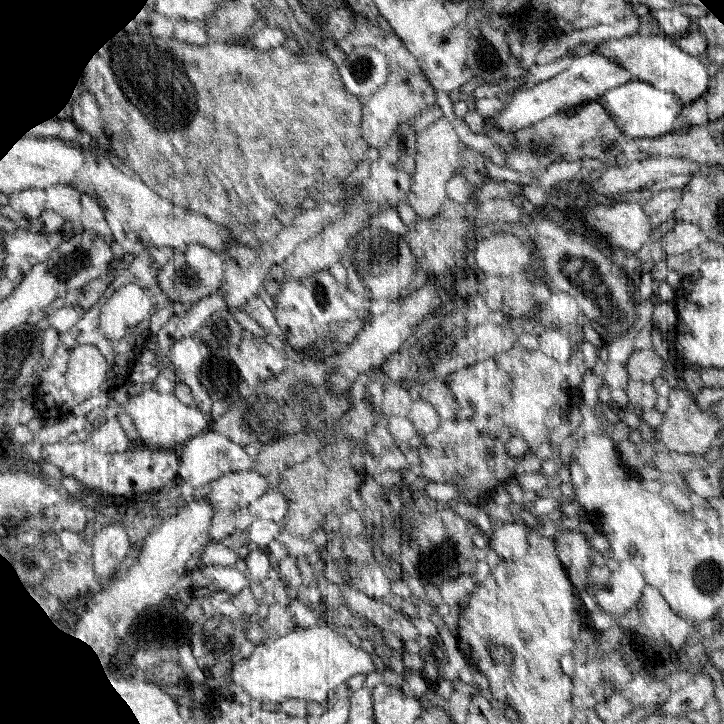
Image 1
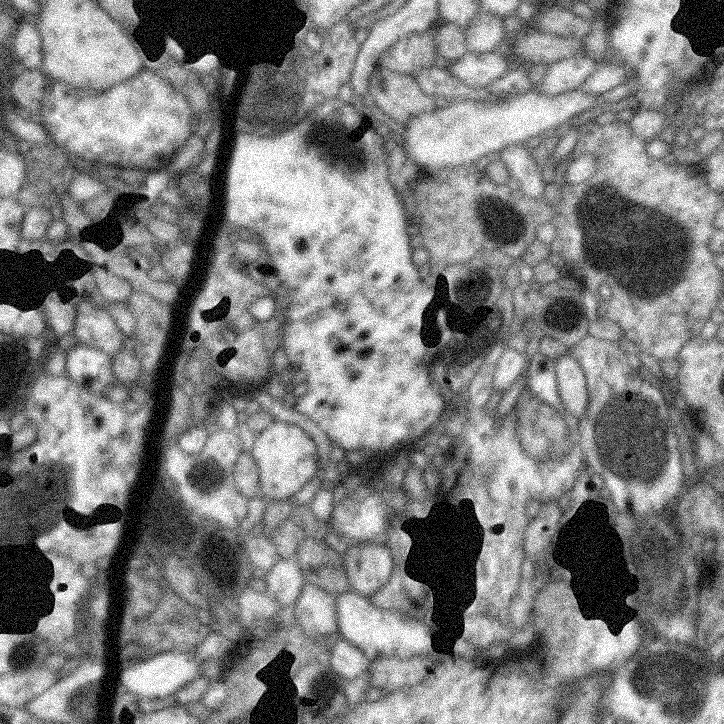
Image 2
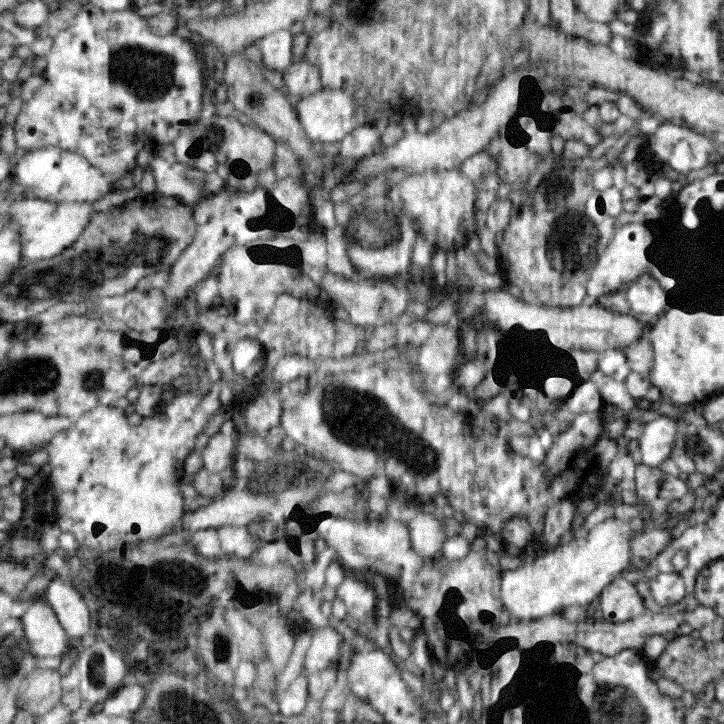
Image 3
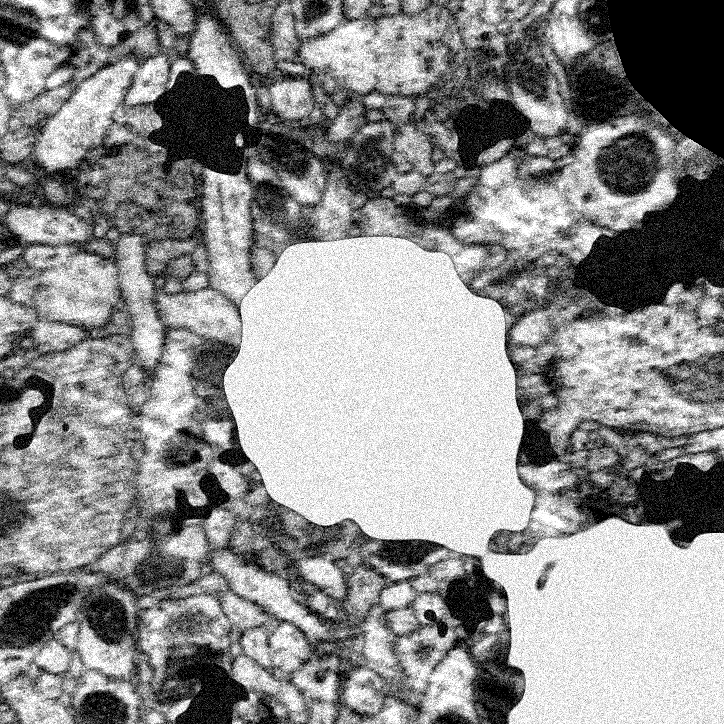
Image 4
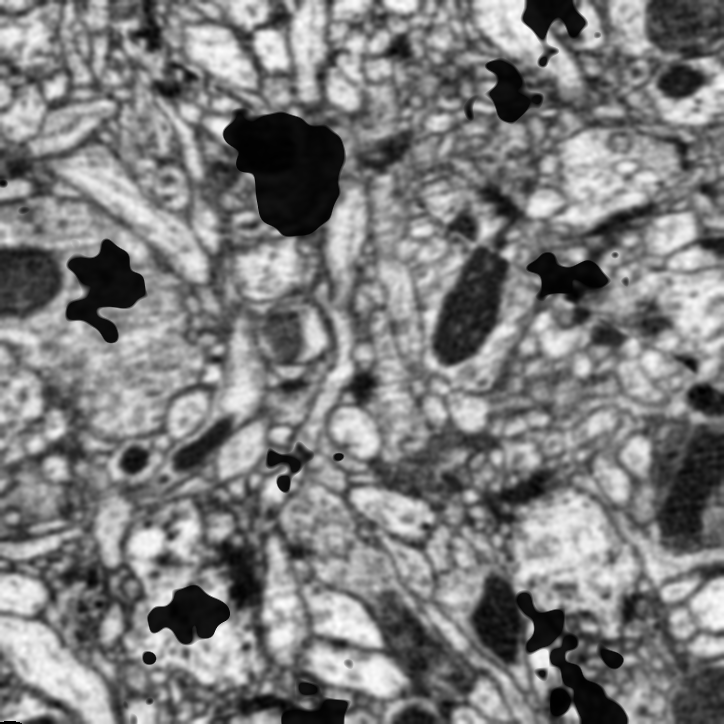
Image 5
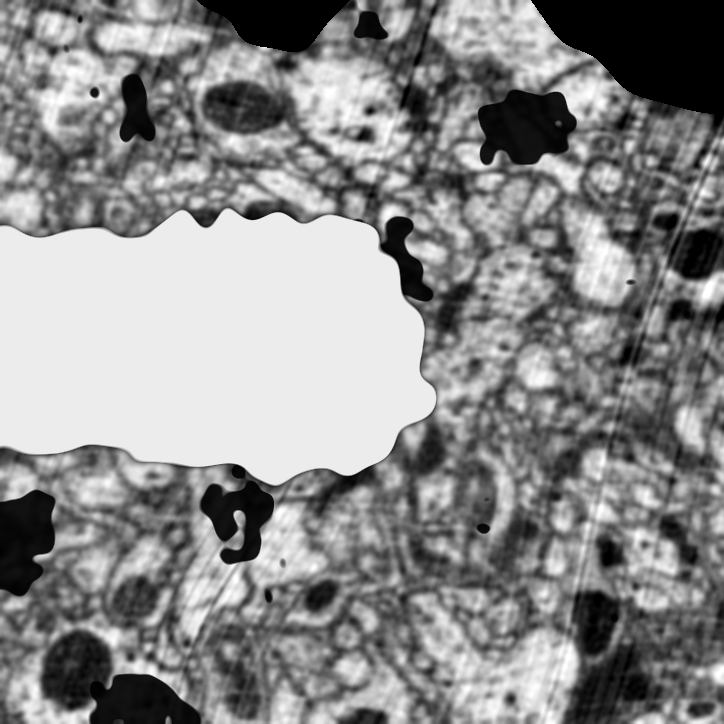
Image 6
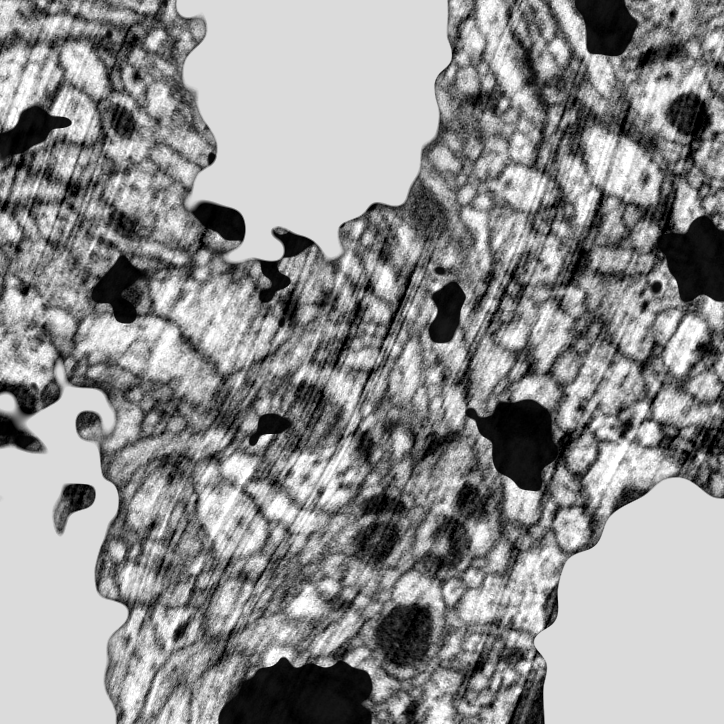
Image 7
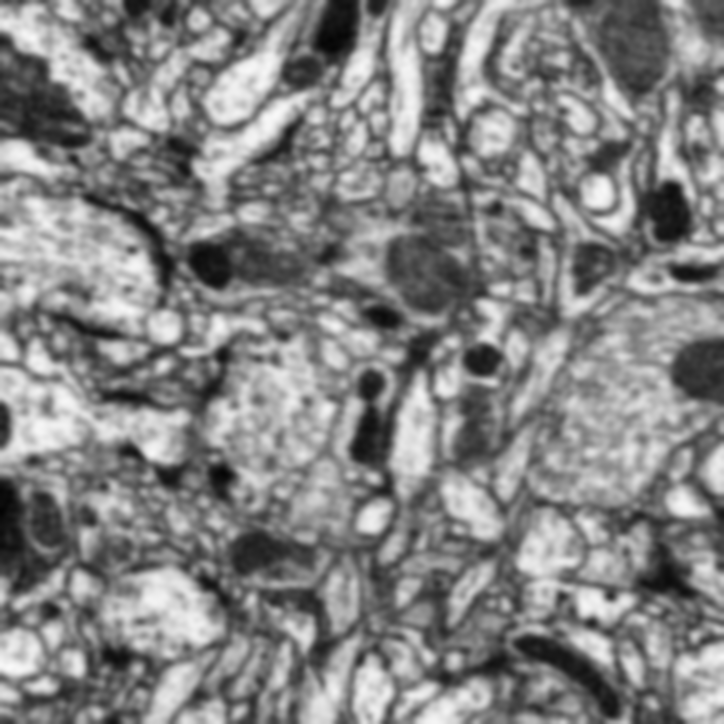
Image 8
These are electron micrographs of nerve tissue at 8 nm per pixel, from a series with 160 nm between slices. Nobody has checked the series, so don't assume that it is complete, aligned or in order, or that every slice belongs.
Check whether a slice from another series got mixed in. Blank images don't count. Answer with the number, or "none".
2

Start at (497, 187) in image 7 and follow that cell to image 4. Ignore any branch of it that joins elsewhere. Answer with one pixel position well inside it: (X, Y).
(532, 328)

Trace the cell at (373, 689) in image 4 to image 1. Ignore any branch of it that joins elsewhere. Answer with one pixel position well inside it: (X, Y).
(111, 544)

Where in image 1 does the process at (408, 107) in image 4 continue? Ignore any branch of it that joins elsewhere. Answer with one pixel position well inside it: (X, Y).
(648, 366)

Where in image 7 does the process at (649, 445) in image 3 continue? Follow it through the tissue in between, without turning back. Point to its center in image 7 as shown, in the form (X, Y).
(689, 341)

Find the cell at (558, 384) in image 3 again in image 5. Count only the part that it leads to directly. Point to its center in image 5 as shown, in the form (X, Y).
(346, 98)

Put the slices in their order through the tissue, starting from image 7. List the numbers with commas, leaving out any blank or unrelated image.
7, 6, 3, 5, 1, 8, 4

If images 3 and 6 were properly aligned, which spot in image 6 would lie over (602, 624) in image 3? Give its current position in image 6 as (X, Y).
(634, 204)

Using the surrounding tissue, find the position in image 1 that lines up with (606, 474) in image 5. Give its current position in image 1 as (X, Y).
(706, 411)

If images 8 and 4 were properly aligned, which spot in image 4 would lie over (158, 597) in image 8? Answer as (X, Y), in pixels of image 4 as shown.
(408, 74)

